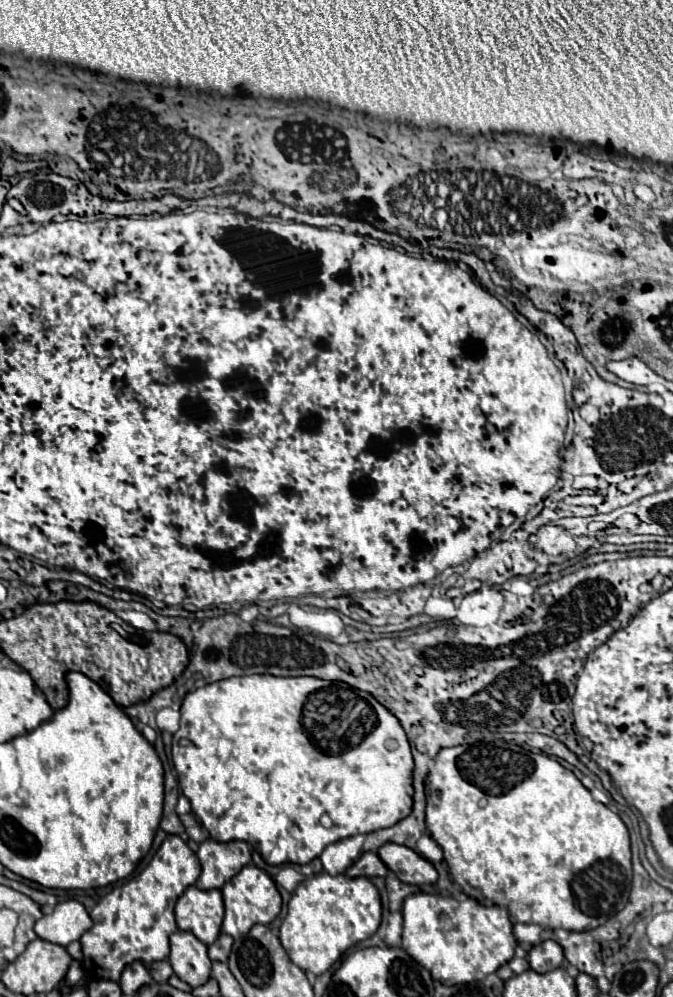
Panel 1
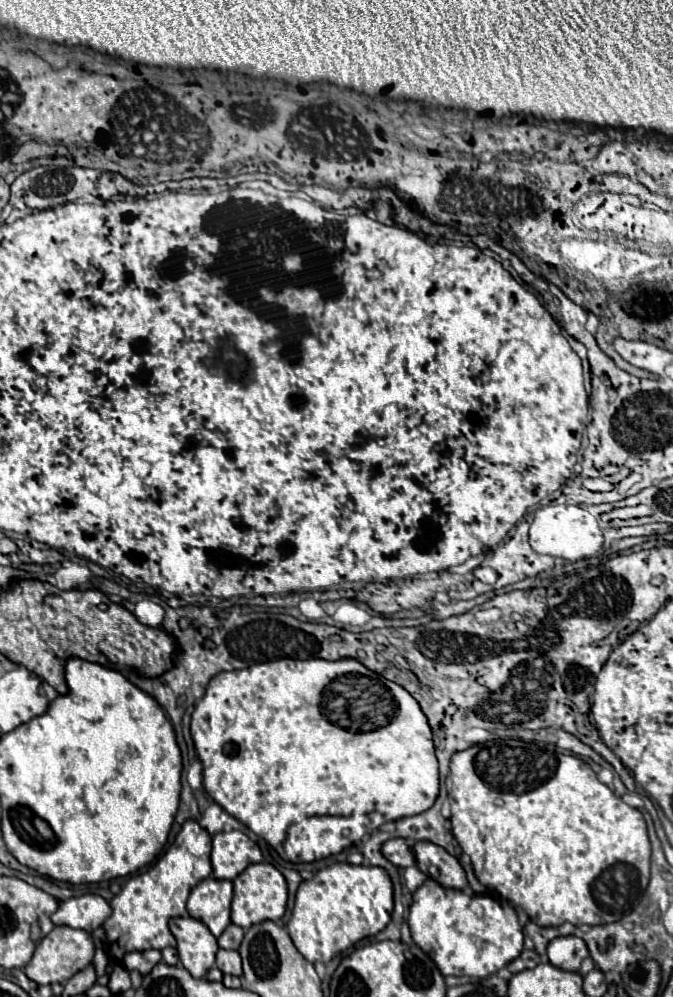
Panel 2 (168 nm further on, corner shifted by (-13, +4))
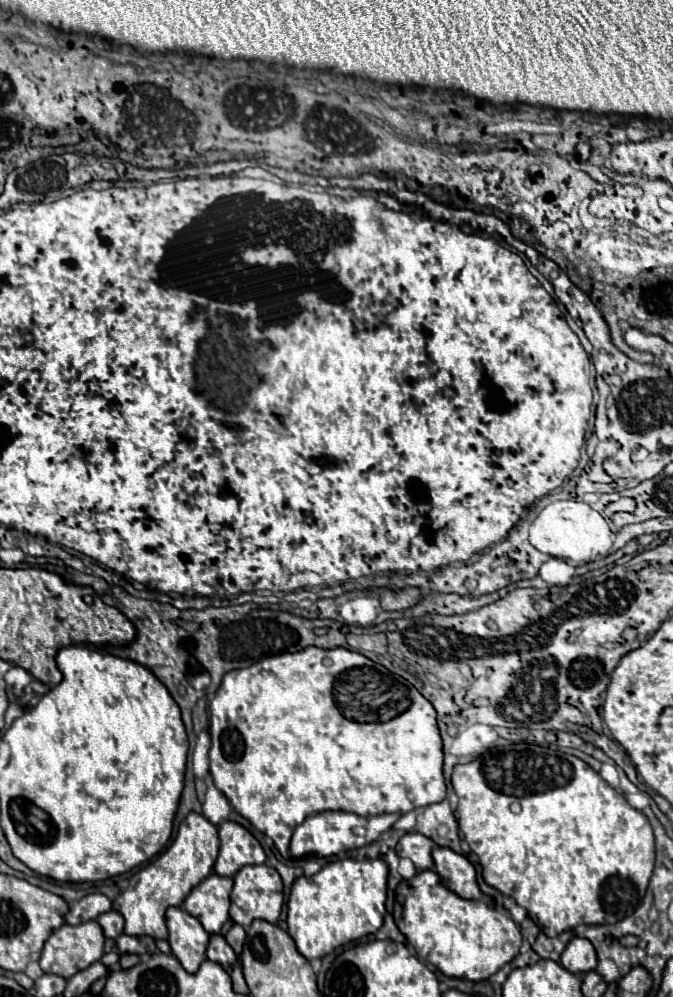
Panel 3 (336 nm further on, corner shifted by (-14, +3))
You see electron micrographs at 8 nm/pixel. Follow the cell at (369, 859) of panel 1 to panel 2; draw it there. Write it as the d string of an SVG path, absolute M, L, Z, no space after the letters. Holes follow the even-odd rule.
M404 838L388 840L388 842L382 846L382 852L384 852L384 856L386 856L394 866L398 866L398 868L408 868L408 866L414 866L414 864L416 864L412 846L410 846L410 842L406 842Z

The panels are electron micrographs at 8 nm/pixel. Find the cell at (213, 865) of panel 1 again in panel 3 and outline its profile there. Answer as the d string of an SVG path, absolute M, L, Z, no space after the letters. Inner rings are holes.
M225 821L219 827L219 857L215 863L215 873L233 877L245 865L265 863L265 853L259 841L241 825Z

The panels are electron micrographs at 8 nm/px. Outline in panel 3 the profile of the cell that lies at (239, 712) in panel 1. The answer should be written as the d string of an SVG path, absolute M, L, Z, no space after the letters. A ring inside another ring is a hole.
M307 647L305 651L273 655L251 667L229 671L209 703L209 735L215 787L239 815L273 839L284 858L290 857L289 851L291 857L299 859L327 857L327 847L365 847L387 831L399 815L445 799L443 745L433 705L403 677L389 677L383 665L343 647ZM374 815L375 831L368 817Z

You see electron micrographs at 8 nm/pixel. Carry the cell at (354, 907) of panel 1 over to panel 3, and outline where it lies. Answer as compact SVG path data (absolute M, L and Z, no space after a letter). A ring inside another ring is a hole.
M381 859L335 860L311 879L299 877L287 901L287 932L305 959L325 957L333 949L375 933L383 925L389 867Z

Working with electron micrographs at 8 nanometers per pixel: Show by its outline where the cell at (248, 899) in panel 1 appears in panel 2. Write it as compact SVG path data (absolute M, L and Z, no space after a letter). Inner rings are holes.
M268 862L250 864L238 878L234 880L234 898L232 898L232 922L244 930L262 920L278 922L286 912L288 888L284 876Z

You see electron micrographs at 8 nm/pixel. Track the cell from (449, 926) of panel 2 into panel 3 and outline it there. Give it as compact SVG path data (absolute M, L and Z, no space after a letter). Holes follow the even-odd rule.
M431 869L399 883L395 923L423 961L429 961L447 977L469 981L483 981L497 973L519 953L523 941L519 925L503 907L483 899L467 901L457 897Z

